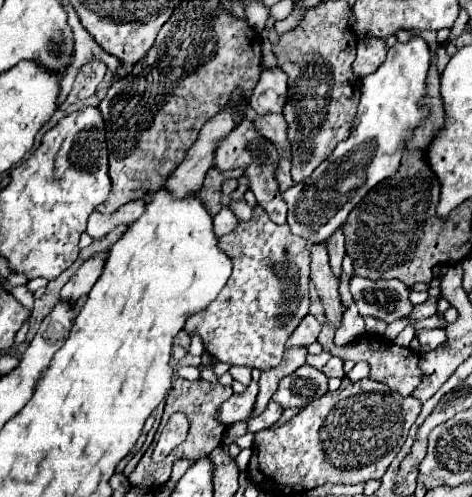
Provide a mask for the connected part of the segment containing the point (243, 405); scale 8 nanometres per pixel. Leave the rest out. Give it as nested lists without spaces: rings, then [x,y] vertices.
[[[255,381],[249,383],[247,391],[237,395],[233,393],[219,409],[219,421],[229,427],[237,421],[243,421],[243,419],[249,419],[251,411],[253,411],[253,405],[255,405],[255,397],[257,397],[257,391],[259,391],[259,385]]]

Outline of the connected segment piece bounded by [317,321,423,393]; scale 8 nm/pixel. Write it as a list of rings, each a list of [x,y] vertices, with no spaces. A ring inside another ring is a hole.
[[[325,321],[323,329],[319,333],[319,339],[317,339],[325,351],[329,351],[331,355],[337,355],[337,357],[341,357],[345,361],[351,359],[353,363],[359,363],[361,359],[367,361],[369,367],[371,367],[369,379],[389,385],[391,391],[395,391],[395,393],[411,393],[417,387],[417,383],[421,381],[423,371],[419,367],[419,353],[417,351],[397,347],[393,341],[389,341],[385,337],[377,337],[377,335],[361,335],[359,339],[355,339],[353,343],[349,343],[345,347],[335,347],[333,341],[331,341],[331,333],[333,333],[333,327],[327,325],[327,321]]]

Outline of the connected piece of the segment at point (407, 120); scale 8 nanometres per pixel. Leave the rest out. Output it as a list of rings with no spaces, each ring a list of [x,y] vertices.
[[[413,35],[407,43],[395,43],[387,49],[385,63],[363,79],[361,103],[355,117],[351,135],[335,147],[331,157],[323,161],[315,173],[283,193],[289,207],[287,225],[291,233],[307,237],[311,243],[327,241],[333,231],[343,227],[349,211],[383,179],[397,173],[405,141],[421,119],[427,117],[427,109],[421,105],[425,95],[425,79],[429,71],[431,53],[427,43]]]

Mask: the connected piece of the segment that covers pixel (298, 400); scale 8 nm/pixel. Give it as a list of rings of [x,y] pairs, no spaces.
[[[303,365],[295,373],[279,381],[279,389],[273,395],[273,401],[277,401],[283,409],[305,407],[325,393],[327,393],[327,377],[319,369]]]

